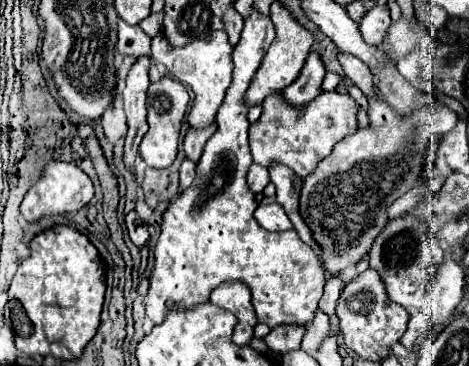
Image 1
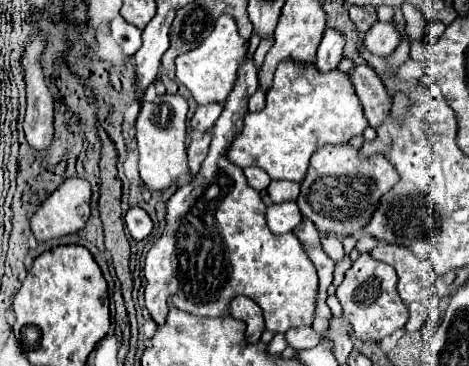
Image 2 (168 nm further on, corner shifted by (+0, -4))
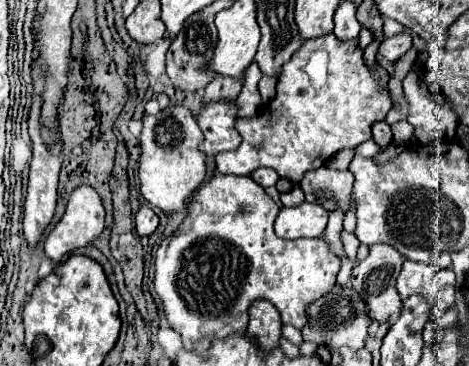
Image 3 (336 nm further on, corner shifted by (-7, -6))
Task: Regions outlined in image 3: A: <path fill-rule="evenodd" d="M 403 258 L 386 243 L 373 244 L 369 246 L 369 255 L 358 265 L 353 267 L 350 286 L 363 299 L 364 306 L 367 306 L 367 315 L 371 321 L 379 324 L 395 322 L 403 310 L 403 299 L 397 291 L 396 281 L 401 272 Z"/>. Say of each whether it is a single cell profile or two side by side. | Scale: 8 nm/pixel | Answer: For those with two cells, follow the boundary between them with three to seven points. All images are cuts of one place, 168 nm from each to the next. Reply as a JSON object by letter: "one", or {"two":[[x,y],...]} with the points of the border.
{"A":"one"}

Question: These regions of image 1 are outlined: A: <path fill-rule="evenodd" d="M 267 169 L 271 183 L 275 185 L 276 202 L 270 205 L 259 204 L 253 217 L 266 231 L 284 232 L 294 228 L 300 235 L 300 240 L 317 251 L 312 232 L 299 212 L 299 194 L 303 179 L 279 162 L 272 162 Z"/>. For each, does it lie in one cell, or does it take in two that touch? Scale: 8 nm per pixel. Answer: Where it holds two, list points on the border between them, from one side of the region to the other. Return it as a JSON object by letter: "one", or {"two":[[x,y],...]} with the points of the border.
{"A":{"two":[[276,202],[285,211],[293,227]]}}

